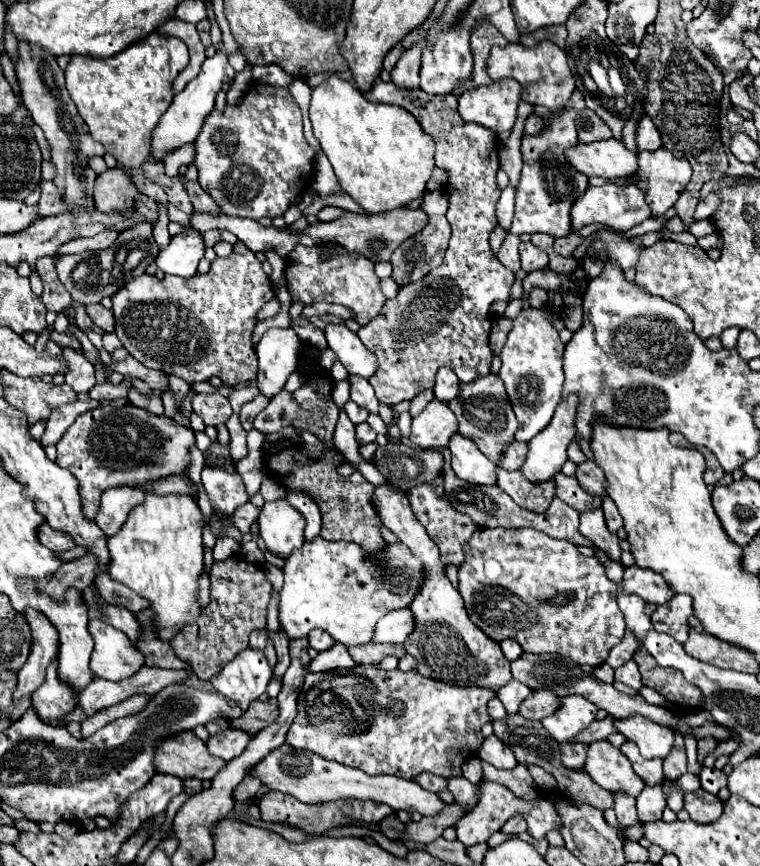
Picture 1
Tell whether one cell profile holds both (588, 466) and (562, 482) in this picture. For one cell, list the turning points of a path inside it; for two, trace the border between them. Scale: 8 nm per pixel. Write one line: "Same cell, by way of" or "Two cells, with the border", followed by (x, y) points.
Two cells, with the border (576, 476), (576, 479), (578, 480), (580, 487), (582, 487), (584, 491), (587, 491), (588, 493), (594, 495), (599, 495), (602, 498)

